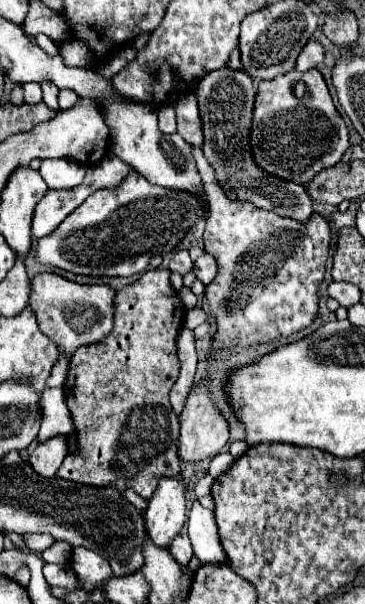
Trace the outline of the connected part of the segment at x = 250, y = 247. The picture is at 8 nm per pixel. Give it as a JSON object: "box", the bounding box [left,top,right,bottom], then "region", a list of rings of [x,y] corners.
{"box":[193,148,331,348],"region":[[[193,148],[195,162],[199,168],[199,174],[203,176],[207,198],[211,204],[209,218],[205,222],[205,250],[215,256],[219,264],[219,274],[213,284],[205,290],[205,296],[209,298],[211,310],[209,318],[217,322],[217,336],[213,342],[215,348],[249,348],[257,346],[259,342],[269,342],[277,336],[289,336],[293,332],[299,332],[307,328],[315,316],[317,316],[317,290],[321,286],[323,274],[325,274],[325,262],[329,256],[329,242],[331,242],[331,230],[329,222],[321,214],[313,214],[313,218],[307,224],[299,224],[291,218],[281,218],[275,212],[253,208],[249,202],[233,202],[225,196],[225,192],[217,186],[217,176],[207,158],[199,148]]]}

